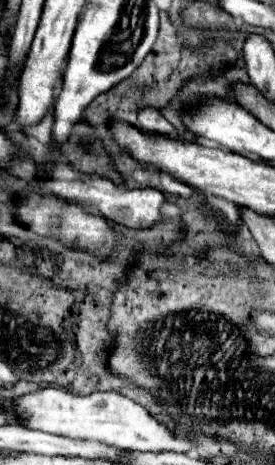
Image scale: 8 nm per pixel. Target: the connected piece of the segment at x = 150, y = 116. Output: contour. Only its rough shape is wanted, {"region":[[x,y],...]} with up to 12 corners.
{"region":[[139,108],[137,122],[147,132],[177,136],[157,108]]}

